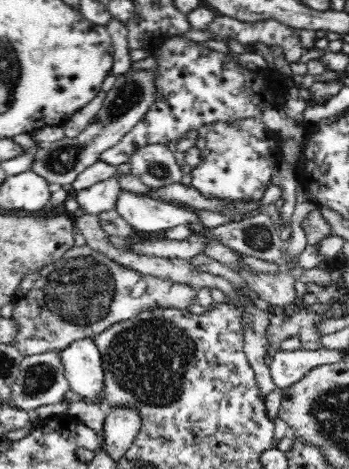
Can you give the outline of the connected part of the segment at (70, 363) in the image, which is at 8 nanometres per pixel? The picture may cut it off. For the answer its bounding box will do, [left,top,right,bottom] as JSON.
[59,339,103,405]

